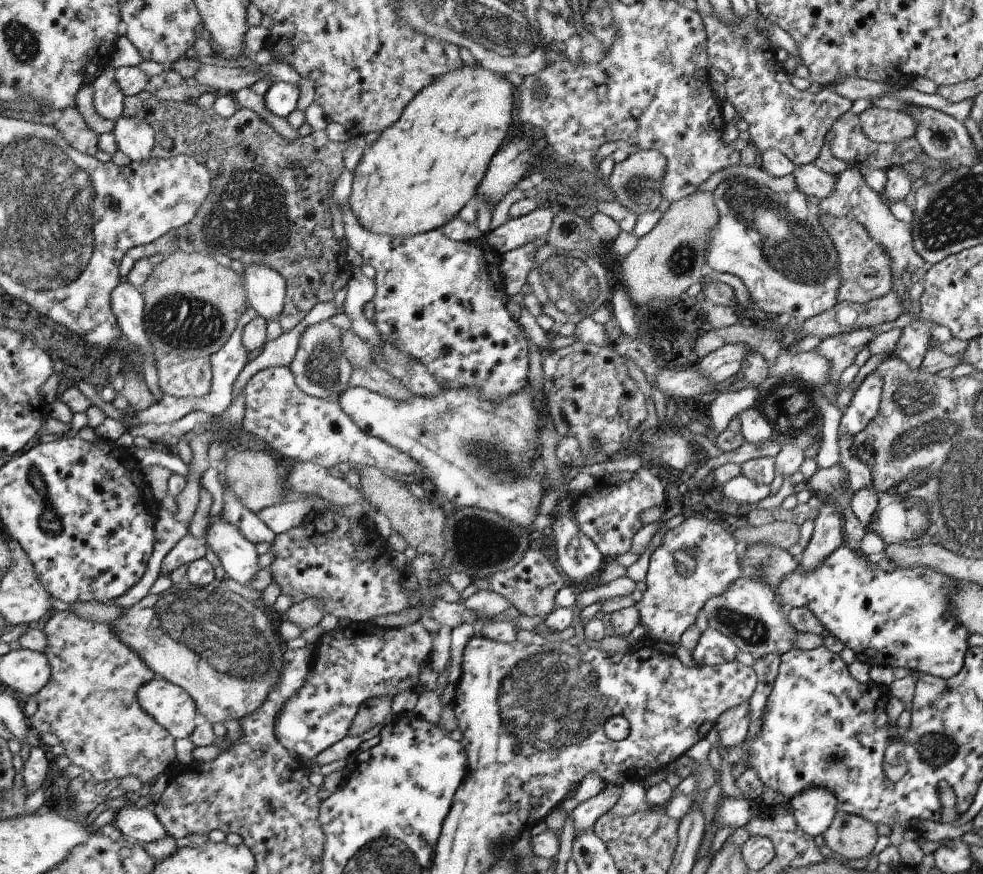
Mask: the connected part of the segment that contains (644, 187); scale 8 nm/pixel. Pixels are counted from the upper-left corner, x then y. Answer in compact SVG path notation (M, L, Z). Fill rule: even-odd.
M656 149L638 150L630 153L621 163L616 163L609 178L609 188L615 200L640 216L654 212L662 204L663 178L667 169L667 158Z

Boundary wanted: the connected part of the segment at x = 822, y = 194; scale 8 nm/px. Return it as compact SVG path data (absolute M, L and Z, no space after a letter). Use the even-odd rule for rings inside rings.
M815 163L795 166L794 175L796 188L805 195L825 199L834 189L836 176L825 173Z

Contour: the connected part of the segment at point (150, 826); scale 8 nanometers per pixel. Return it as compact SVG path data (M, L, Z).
M125 805L117 810L112 823L130 842L154 842L168 834L164 825L156 820L152 807Z

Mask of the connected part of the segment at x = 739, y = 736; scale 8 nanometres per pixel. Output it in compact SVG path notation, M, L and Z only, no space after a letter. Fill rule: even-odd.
M748 701L722 713L715 724L720 737L719 746L722 749L733 749L742 743L747 738L749 722Z

